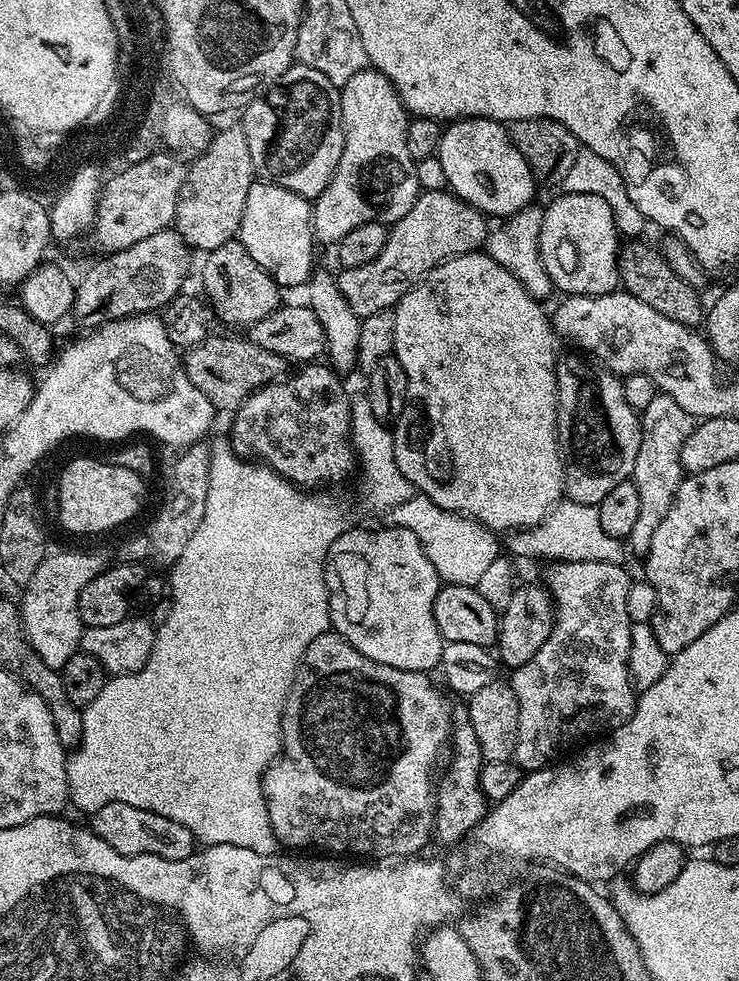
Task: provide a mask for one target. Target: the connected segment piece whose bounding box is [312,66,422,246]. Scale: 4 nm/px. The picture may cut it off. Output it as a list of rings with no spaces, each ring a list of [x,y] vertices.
[[[369,66],[354,74],[350,82],[340,88],[340,109],[342,110],[342,126],[344,127],[344,149],[338,162],[338,170],[330,178],[326,190],[315,197],[312,204],[312,234],[329,246],[340,243],[350,230],[362,226],[362,222],[378,221],[380,224],[393,225],[401,220],[414,206],[414,202],[422,191],[416,173],[416,161],[410,158],[410,150],[406,147],[406,130],[410,113],[400,101],[400,96],[394,90],[390,78]]]

